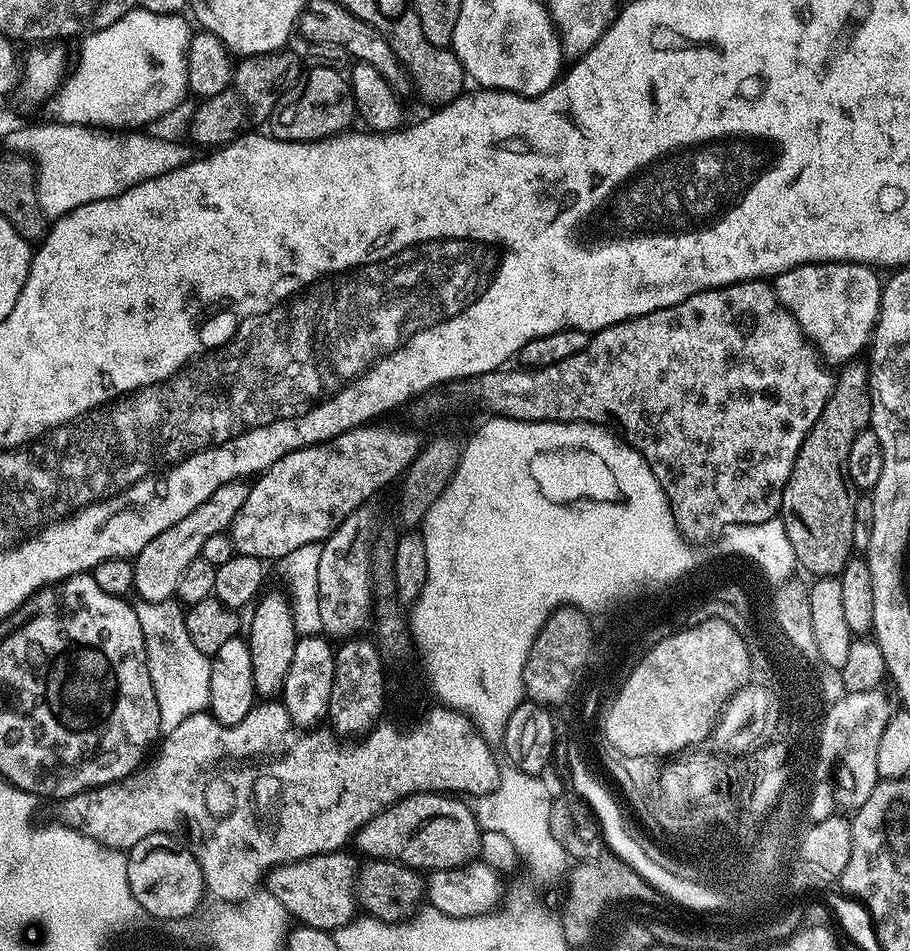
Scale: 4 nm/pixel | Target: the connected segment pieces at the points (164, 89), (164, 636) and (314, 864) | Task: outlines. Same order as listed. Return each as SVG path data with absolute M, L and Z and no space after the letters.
M135 8L134 11L128 12L122 18L118 18L118 22L114 22L110 26L106 26L97 32L87 33L79 41L80 57L76 60L76 69L67 73L66 79L60 84L58 91L55 93L56 99L56 116L55 119L61 124L83 124L89 128L97 130L140 130L145 125L153 122L162 114L166 114L168 110L174 109L174 106L185 99L188 92L188 42L190 39L190 31L188 32L188 24L184 21L185 17L180 14L170 16L159 16L156 12L148 12L144 8Z
M179 603L144 604L142 610L138 611L138 626L142 626L150 682L154 682L154 698L158 698L160 730L167 734L174 730L174 726L182 726L186 718L207 709L212 662L190 642L190 634L186 634L184 625L184 612Z
M323 852L271 869L266 877L267 893L278 901L287 915L292 914L301 925L327 932L339 931L355 919L358 912L356 882L362 866L347 852Z

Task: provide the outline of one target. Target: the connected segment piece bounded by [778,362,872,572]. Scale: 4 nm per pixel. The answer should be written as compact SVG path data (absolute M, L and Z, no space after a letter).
M849 362L839 369L832 385L832 393L822 410L818 414L818 422L810 426L806 438L796 455L790 478L784 484L784 493L778 513L781 521L786 518L786 510L800 512L802 516L814 518L830 518L824 524L828 526L824 532L818 534L836 536L836 550L832 546L828 570L841 570L853 555L852 535L854 534L854 518L856 517L857 497L854 489L848 483L848 467L846 458L850 454L850 442L858 438L858 434L865 431L872 423L872 403L868 398L868 370L863 363Z

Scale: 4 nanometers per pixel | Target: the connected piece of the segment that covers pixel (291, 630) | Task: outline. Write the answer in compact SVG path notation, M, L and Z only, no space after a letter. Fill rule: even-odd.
M287 591L268 592L255 601L251 609L252 621L246 624L246 639L250 650L250 663L254 665L254 686L257 697L276 698L283 693L286 670L294 658L298 633L294 626L292 602Z

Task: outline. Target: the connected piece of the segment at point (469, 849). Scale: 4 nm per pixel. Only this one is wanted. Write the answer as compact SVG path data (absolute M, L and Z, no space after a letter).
M413 792L410 796L403 796L401 800L396 801L395 804L390 805L388 808L384 808L375 816L370 818L370 822L363 825L360 831L354 838L354 844L357 844L362 851L365 852L365 857L375 858L378 860L394 860L397 864L405 864L408 868L415 868L417 870L439 870L442 868L460 868L463 864L473 863L481 855L480 853L480 839L482 837L482 829L480 823L476 821L475 811L471 807L468 808L463 804L463 799L457 798L452 794L445 794L442 792Z

